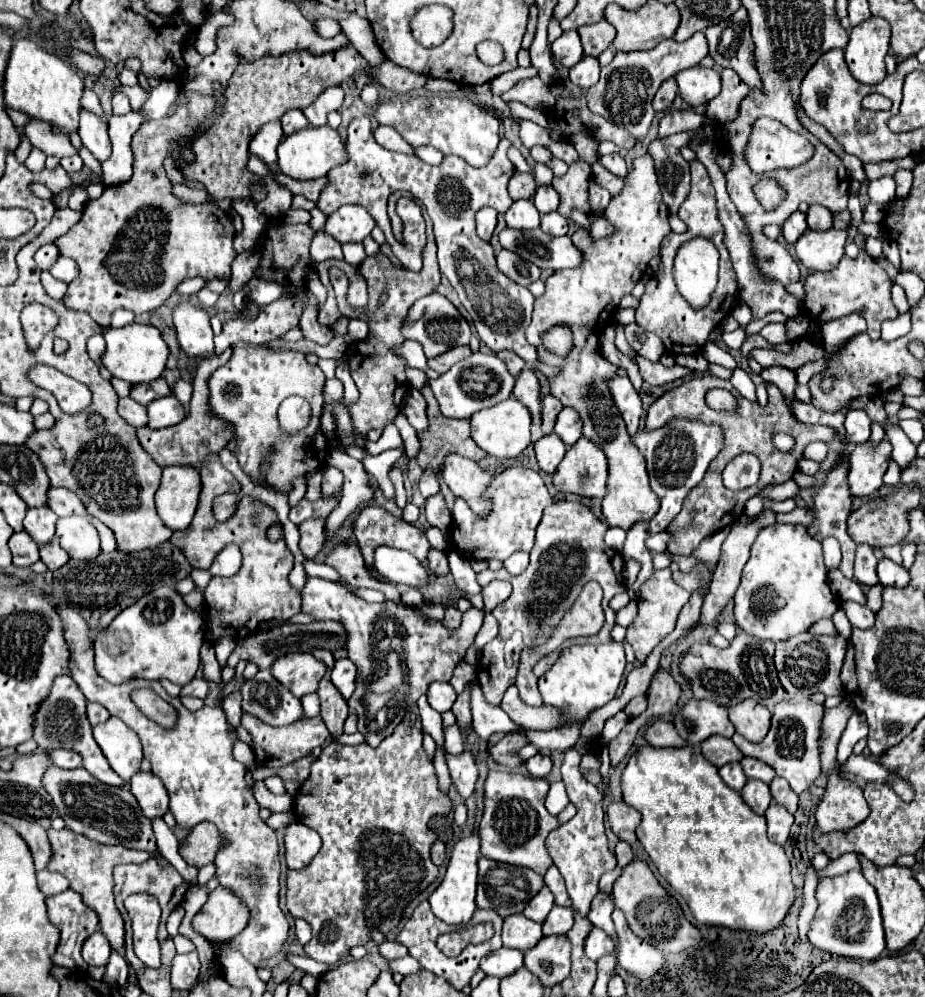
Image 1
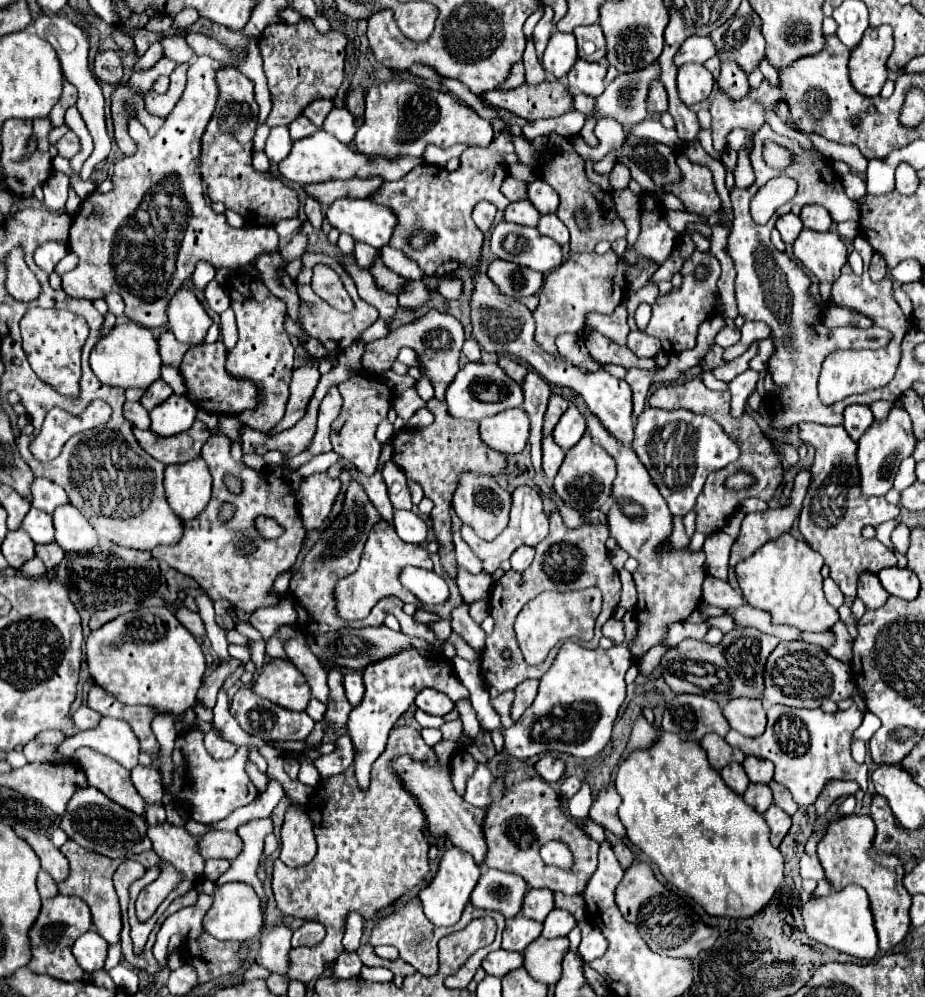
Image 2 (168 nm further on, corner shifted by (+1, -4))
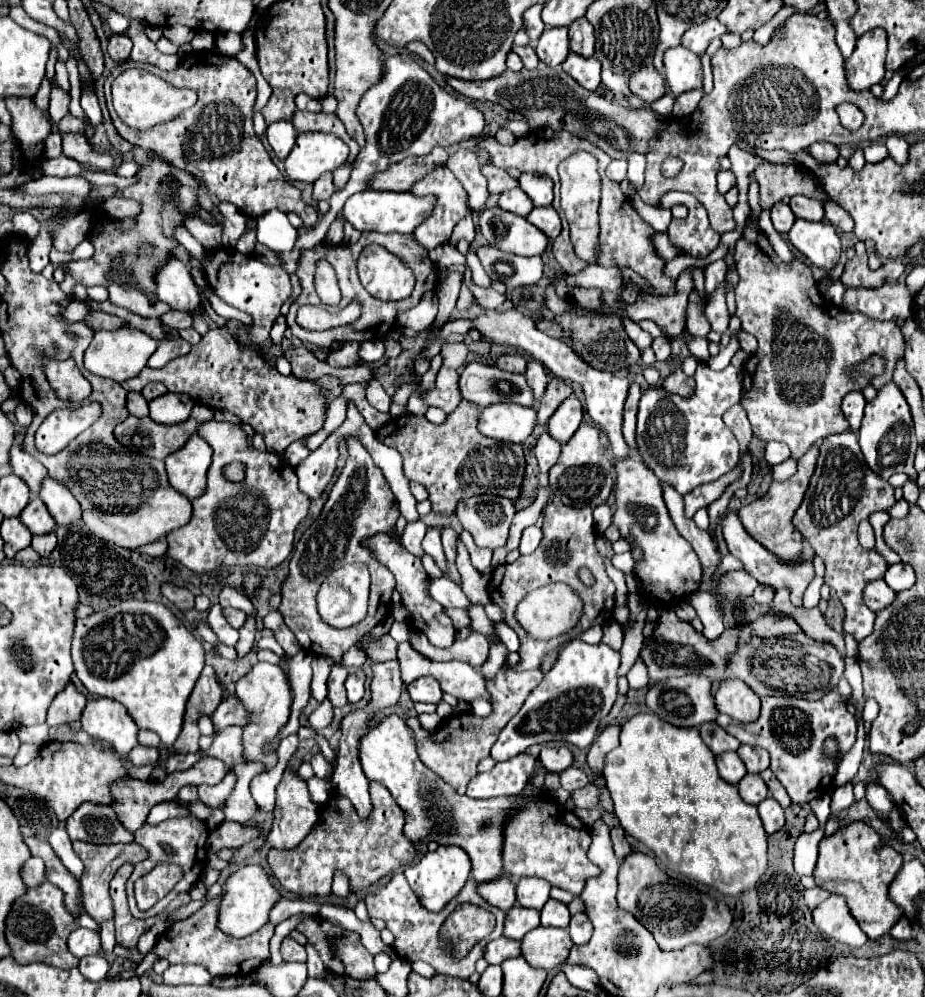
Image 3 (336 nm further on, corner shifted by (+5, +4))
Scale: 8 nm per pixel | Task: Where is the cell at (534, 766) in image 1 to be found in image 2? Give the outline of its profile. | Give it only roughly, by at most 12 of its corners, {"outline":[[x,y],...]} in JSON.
{"outline":[[543,756],[537,774],[545,782],[557,782],[565,772],[561,758]]}

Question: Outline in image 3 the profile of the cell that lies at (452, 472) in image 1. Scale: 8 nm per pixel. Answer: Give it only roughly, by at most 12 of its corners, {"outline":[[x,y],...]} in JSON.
{"outline":[[491,494],[465,498],[455,516],[475,544],[505,544],[515,506]]}

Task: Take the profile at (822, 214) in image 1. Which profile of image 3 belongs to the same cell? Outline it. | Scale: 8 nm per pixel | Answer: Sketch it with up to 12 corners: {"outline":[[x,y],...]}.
{"outline":[[793,196],[797,218],[821,222],[825,206],[807,196]]}

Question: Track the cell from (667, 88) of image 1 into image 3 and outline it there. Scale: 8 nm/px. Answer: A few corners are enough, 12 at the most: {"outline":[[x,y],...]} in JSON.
{"outline":[[653,66],[641,68],[629,88],[647,104],[667,94],[667,84]]}

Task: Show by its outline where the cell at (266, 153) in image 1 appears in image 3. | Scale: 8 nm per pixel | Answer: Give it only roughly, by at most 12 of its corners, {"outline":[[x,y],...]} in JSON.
{"outline":[[291,122],[267,126],[273,152],[285,160],[295,144]]}

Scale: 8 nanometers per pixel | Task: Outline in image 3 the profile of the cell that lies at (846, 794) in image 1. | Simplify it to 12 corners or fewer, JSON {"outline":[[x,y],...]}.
{"outline":[[867,822],[819,842],[817,886],[847,898],[871,940],[901,918],[903,858]]}

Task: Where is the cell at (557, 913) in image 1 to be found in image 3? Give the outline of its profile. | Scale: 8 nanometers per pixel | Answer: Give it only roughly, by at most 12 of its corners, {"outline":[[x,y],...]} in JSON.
{"outline":[[549,898],[541,910],[541,924],[567,928],[571,920],[563,902]]}

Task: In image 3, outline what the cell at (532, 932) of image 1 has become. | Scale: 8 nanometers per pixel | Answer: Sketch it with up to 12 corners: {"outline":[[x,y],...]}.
{"outline":[[513,906],[503,936],[522,940],[539,926],[539,910]]}

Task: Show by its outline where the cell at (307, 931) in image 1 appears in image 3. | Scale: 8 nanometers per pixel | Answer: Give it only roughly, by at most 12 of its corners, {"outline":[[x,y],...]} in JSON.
{"outline":[[307,942],[307,970],[309,978],[321,976],[323,960]]}

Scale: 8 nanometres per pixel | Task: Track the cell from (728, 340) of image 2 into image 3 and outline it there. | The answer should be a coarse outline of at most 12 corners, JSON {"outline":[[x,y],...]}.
{"outline":[[721,284],[705,316],[711,330],[729,330],[729,308],[725,304],[725,284]]}

